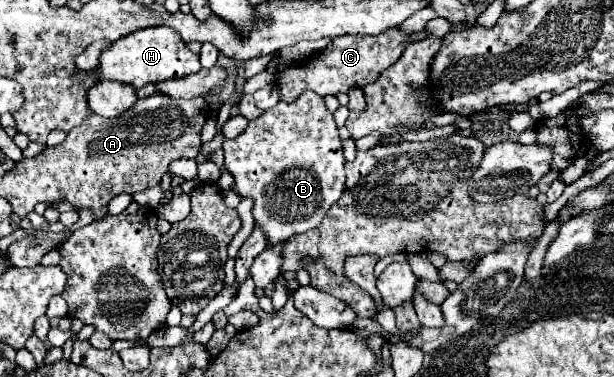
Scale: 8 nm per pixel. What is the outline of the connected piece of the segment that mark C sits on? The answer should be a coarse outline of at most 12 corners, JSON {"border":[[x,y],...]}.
{"border":[[425,30],[337,36],[279,72],[283,102],[365,88]]}

